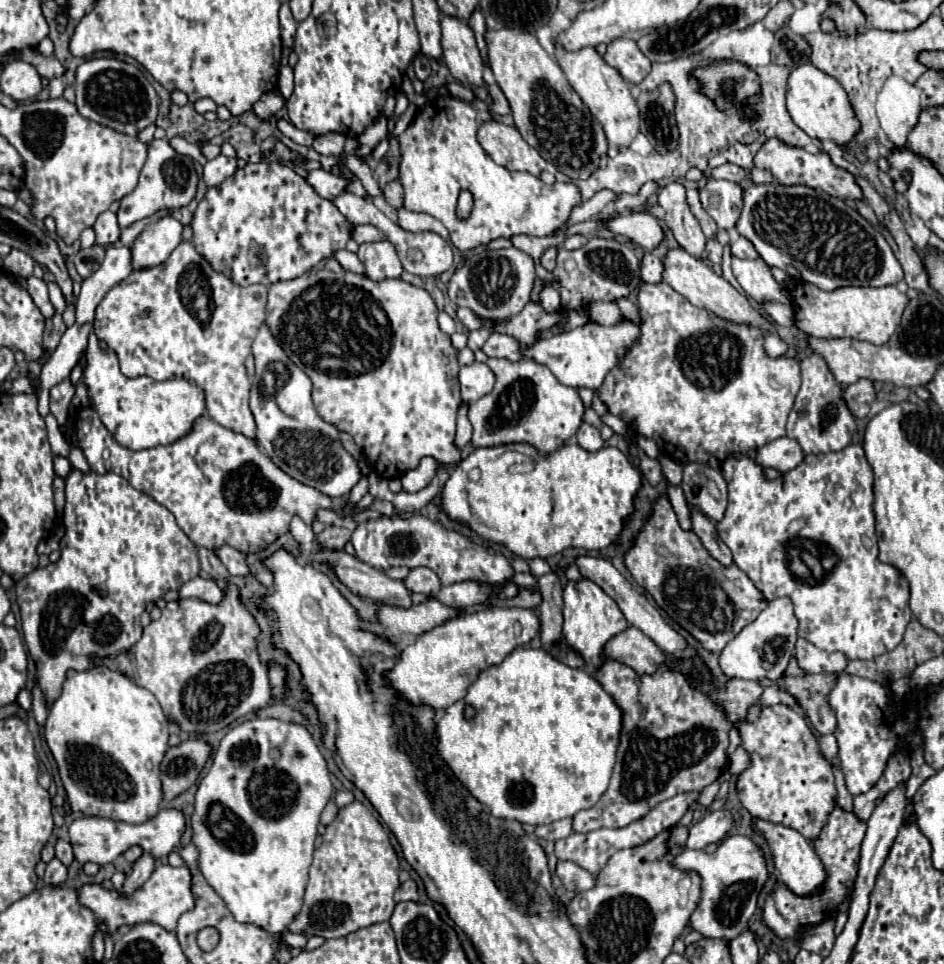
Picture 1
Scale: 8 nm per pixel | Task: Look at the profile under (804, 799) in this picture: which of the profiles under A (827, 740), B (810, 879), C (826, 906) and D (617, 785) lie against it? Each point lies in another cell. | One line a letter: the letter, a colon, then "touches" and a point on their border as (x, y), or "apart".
A: touches (821, 752)
B: touches (785, 827)
C: touches (824, 825)
D: touches (721, 709)

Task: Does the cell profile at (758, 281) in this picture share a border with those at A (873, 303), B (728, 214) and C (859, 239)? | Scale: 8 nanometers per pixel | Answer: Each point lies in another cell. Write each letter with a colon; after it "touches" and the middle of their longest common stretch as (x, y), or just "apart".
A: touches (790, 296)
B: apart
C: touches (765, 262)

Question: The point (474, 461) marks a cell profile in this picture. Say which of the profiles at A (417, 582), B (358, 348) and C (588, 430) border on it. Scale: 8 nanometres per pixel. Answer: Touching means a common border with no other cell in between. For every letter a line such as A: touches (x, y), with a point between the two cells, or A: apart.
A: apart
B: touches (457, 465)
C: touches (587, 449)

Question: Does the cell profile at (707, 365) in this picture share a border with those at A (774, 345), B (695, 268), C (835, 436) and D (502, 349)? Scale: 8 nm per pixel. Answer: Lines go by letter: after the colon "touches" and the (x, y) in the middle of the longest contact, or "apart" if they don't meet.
A: touches (765, 350)
B: touches (710, 311)
C: touches (795, 397)
D: touches (620, 359)

